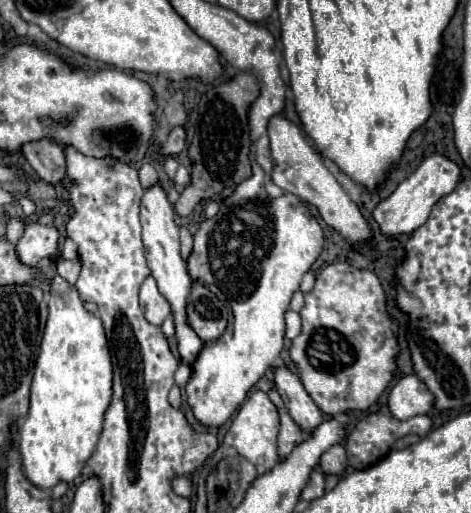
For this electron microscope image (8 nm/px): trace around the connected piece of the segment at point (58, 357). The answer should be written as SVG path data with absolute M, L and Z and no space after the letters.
M60 276L52 278L48 308L50 314L30 390L30 412L17 436L23 473L32 484L40 488L54 488L58 482L72 482L82 472L84 464L96 448L102 432L104 412L112 400L112 362L102 320L84 308L78 290Z

